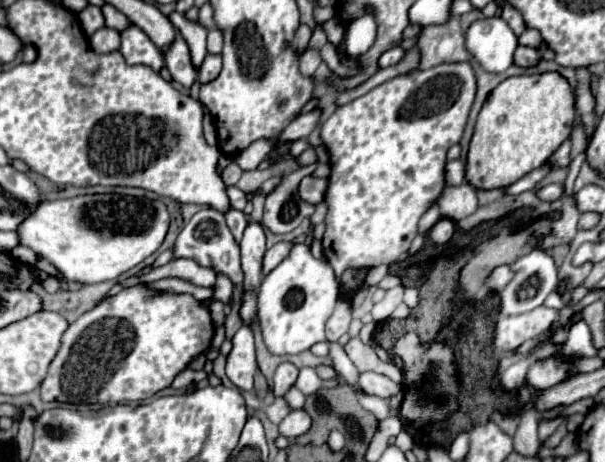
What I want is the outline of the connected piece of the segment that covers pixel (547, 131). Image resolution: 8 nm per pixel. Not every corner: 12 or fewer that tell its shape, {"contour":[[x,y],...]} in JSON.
{"contour":[[559,72],[503,80],[483,104],[467,182],[505,188],[569,138]]}

